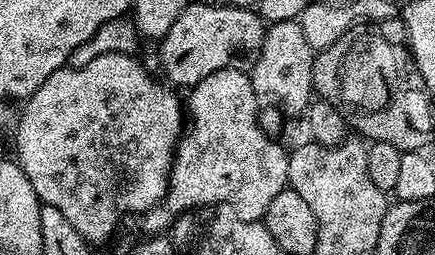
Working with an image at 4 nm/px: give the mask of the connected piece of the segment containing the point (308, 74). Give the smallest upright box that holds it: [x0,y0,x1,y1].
[249,20,316,115]

